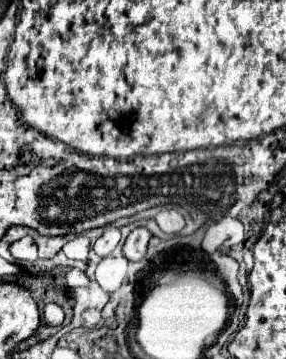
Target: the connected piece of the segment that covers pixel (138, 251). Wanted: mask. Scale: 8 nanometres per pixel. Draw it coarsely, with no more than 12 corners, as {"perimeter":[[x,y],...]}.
{"perimeter":[[136,227],[124,241],[128,261],[140,261],[152,233]]}

